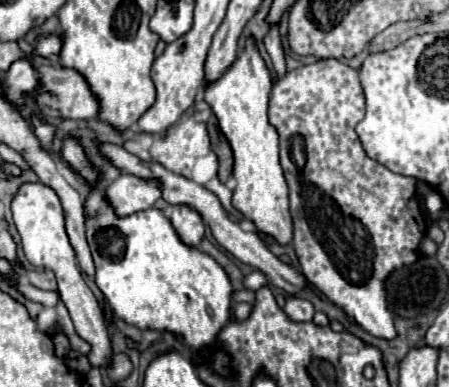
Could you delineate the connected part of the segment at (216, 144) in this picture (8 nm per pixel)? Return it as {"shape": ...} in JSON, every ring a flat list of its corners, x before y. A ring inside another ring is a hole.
{"shape":[[211,116,207,120,207,128,209,128,209,136,211,136,211,148,219,158,219,178,221,182,227,182,231,172,233,172,233,152,231,146,227,142,227,138,223,136,223,132,217,126,217,118]]}

